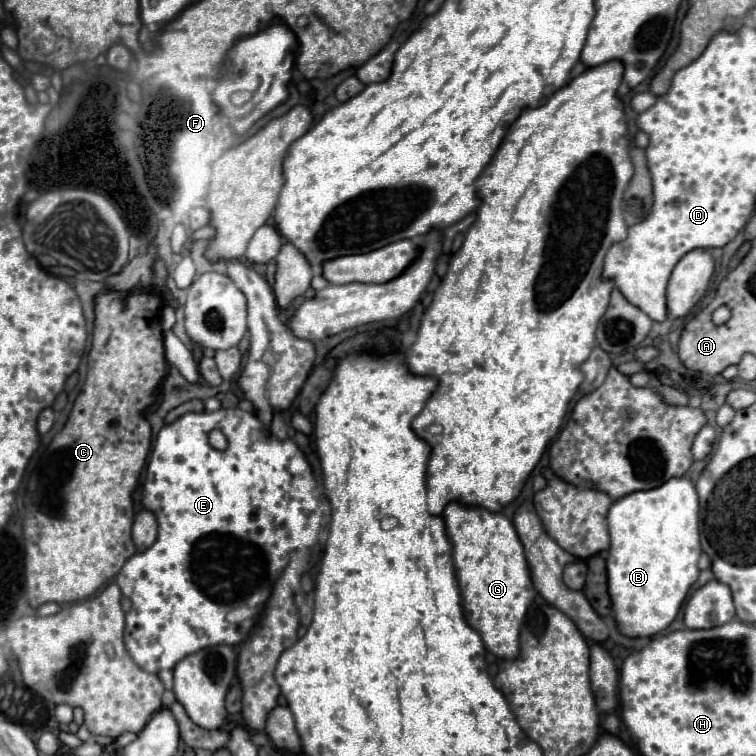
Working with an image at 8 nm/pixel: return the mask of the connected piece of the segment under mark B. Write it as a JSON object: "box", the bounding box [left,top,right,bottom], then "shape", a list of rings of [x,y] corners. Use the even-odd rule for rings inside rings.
{"box":[608,476,702,636],"shape":[[[686,476],[670,478],[662,486],[652,490],[638,490],[612,502],[608,510],[610,530],[610,556],[608,566],[608,590],[612,598],[612,610],[616,624],[626,636],[652,636],[668,628],[676,618],[690,586],[698,580],[698,558],[702,554],[698,538],[698,494],[692,480]]]}

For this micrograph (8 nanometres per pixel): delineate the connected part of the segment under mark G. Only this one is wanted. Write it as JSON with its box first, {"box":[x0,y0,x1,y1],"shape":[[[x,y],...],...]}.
{"box":[442,502,536,658],"shape":[[[450,502],[442,516],[454,550],[454,568],[468,624],[480,632],[484,646],[492,654],[516,658],[520,626],[536,590],[514,524],[502,512],[464,506],[460,502]]]}

